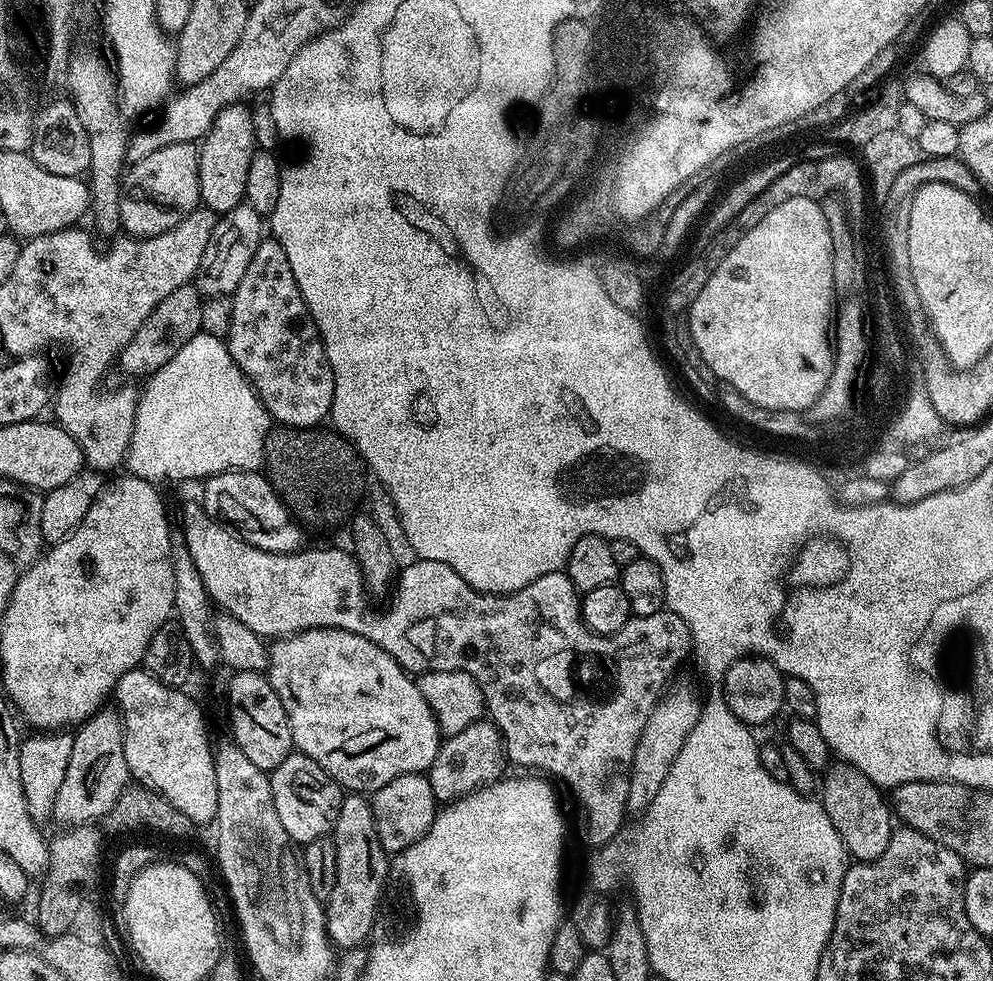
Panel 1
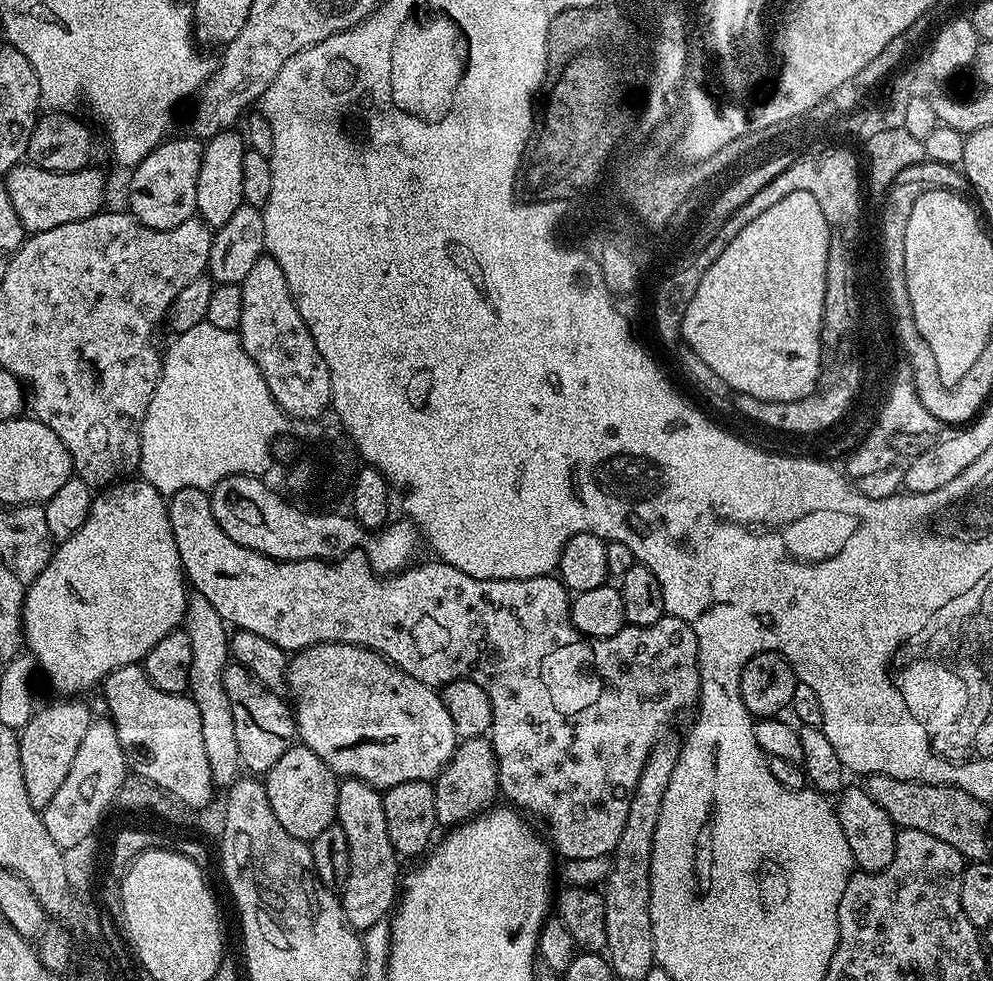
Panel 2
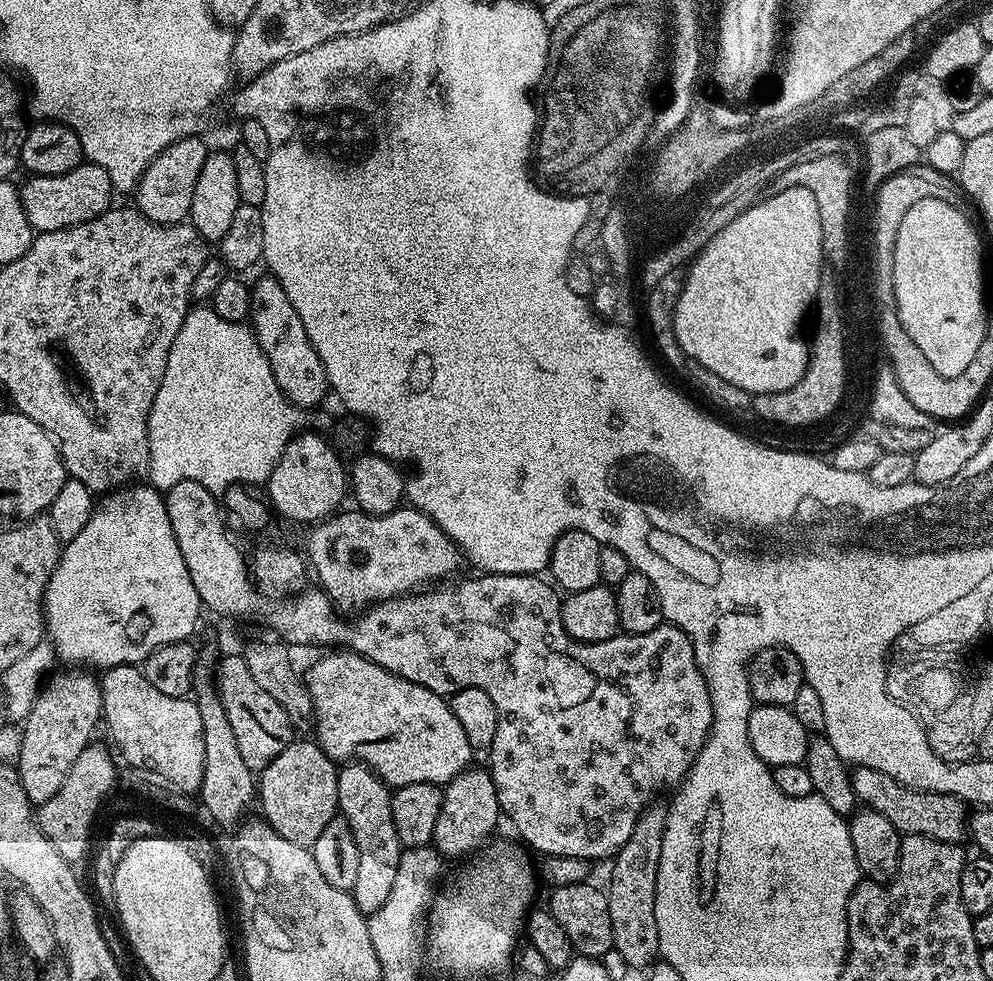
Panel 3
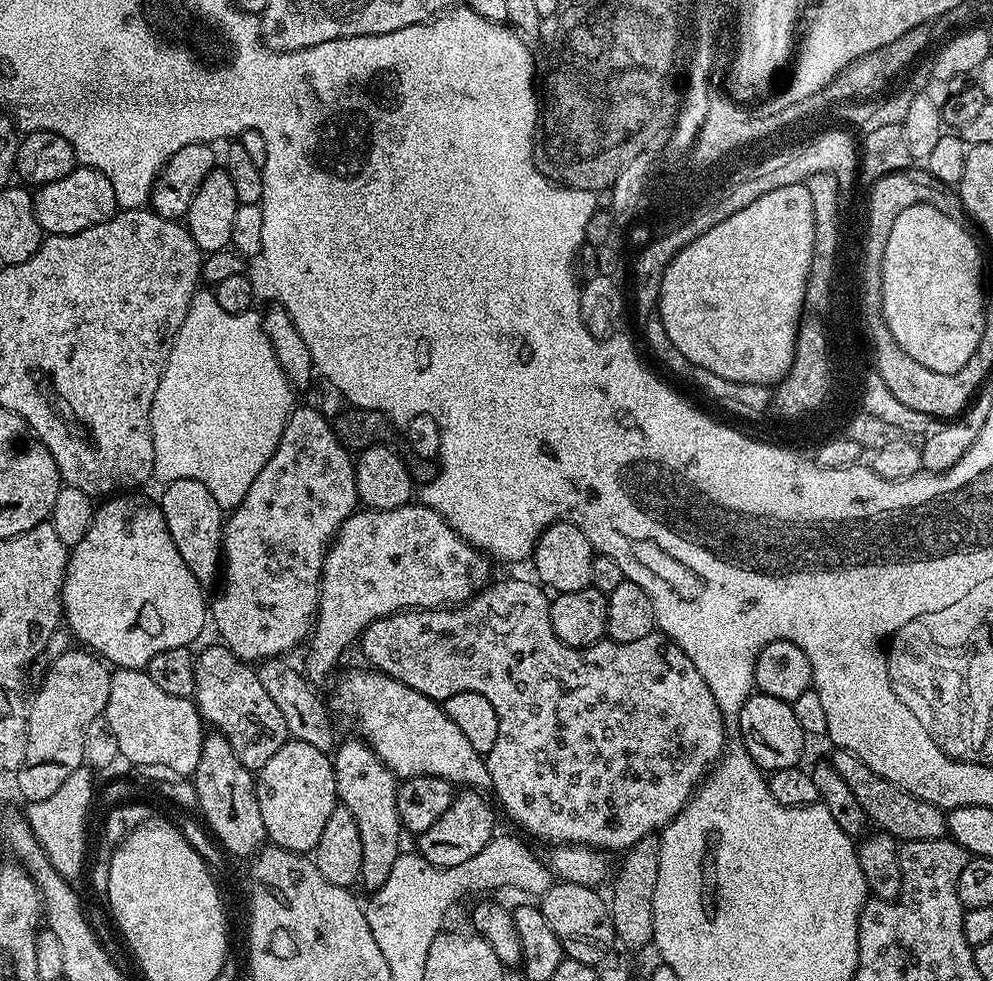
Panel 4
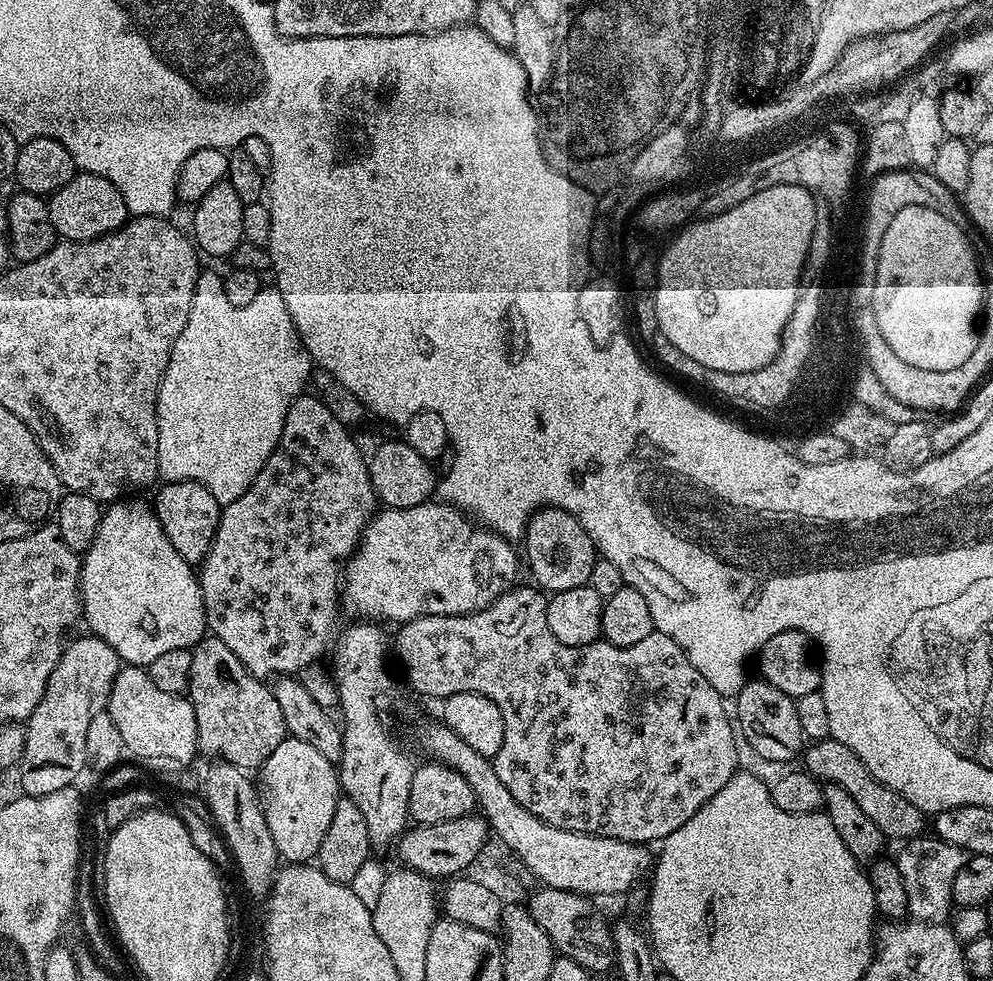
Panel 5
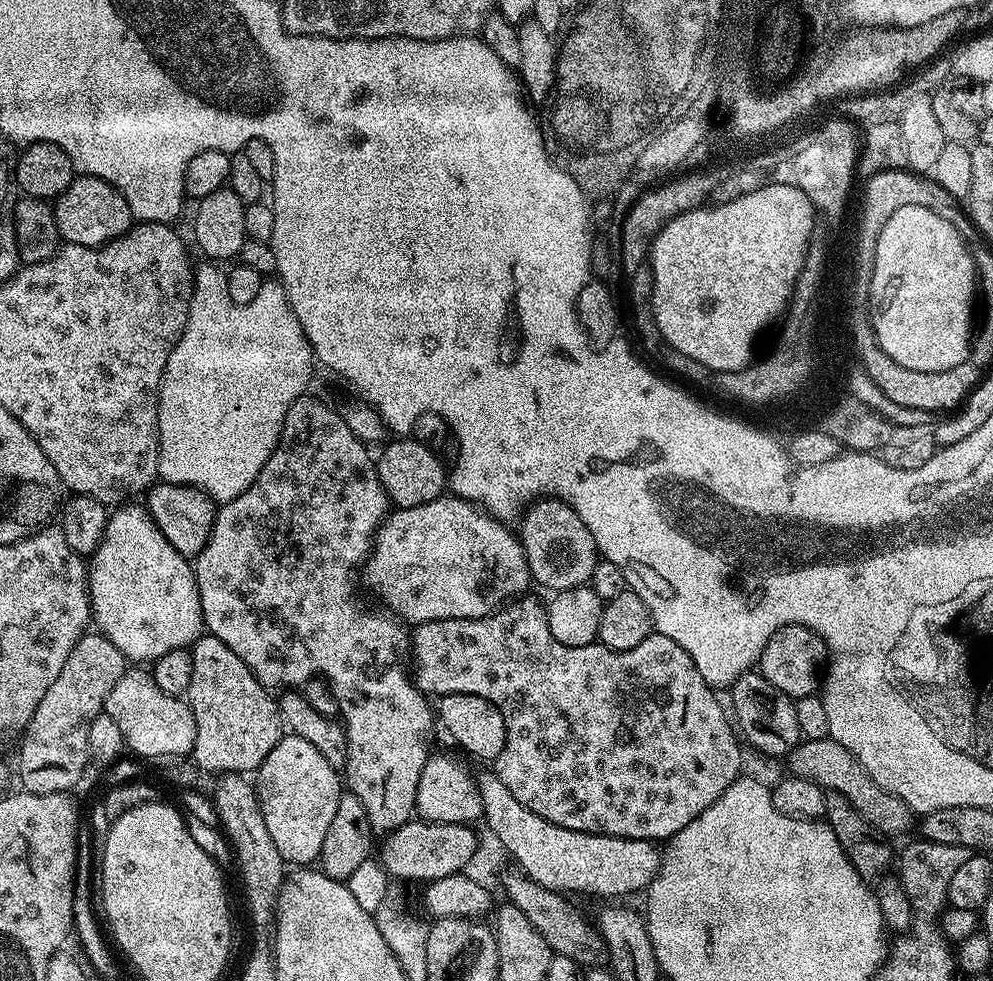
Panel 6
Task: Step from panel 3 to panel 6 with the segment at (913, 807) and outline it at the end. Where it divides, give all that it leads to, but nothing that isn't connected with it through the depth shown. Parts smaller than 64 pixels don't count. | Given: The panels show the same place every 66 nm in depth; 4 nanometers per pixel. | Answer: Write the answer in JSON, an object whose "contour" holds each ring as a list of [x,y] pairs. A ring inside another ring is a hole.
{"contour":[[[804,740],[788,753],[786,763],[791,775],[806,778],[819,788],[837,792],[842,798],[846,798],[846,802],[850,802],[850,806],[854,806],[854,810],[862,814],[864,821],[885,837],[893,838],[899,832],[906,831],[912,820],[914,824],[914,814],[908,809],[906,802],[902,802],[891,790],[880,788],[878,782],[874,782],[866,774],[854,754],[850,754],[850,750],[846,750],[846,746],[836,740]]]}

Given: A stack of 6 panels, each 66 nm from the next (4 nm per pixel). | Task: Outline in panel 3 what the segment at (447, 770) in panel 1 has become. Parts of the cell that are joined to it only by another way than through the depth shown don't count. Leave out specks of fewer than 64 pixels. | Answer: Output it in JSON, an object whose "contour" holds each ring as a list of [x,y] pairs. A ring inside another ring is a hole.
{"contour":[[[476,767],[465,768],[449,784],[443,785],[442,810],[438,810],[438,822],[434,822],[431,843],[431,847],[435,848],[441,857],[464,856],[472,851],[475,853],[485,843],[483,840],[495,830],[496,823],[502,820],[492,773],[487,767]]]}

